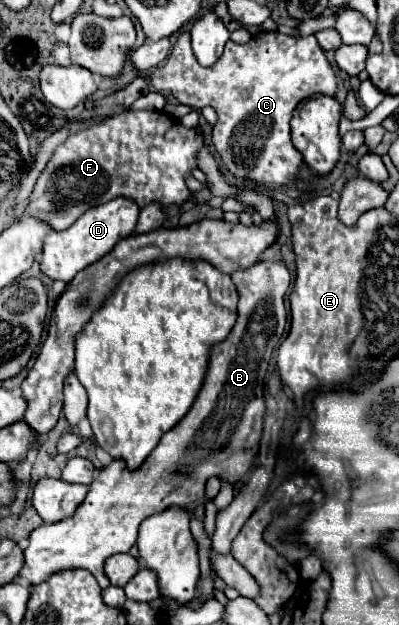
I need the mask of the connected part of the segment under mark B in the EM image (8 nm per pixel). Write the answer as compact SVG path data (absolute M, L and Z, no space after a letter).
M257 262L247 270L231 274L231 280L239 292L239 316L227 340L213 346L205 384L195 404L191 406L187 416L161 438L157 448L147 456L147 460L141 464L139 470L131 472L125 468L123 460L113 460L109 466L105 466L99 472L97 480L91 484L91 490L83 500L83 504L77 508L75 518L65 518L55 524L43 524L31 532L29 546L23 552L25 566L19 572L19 578L27 580L29 586L37 586L39 582L45 582L47 578L51 578L51 574L57 574L63 570L85 568L97 578L101 588L107 588L111 582L103 572L105 560L117 552L129 552L129 548L137 542L139 524L147 516L163 512L173 504L189 506L189 504L201 502L201 498L205 496L205 482L211 476L221 476L223 470L235 480L241 476L245 478L247 472L251 470L253 458L257 456L257 450L259 450L259 440L263 430L263 414L265 414L263 380L265 380L265 372L267 372L273 348L279 344L285 330L287 312L283 306L283 296L289 288L291 276L281 262Z

